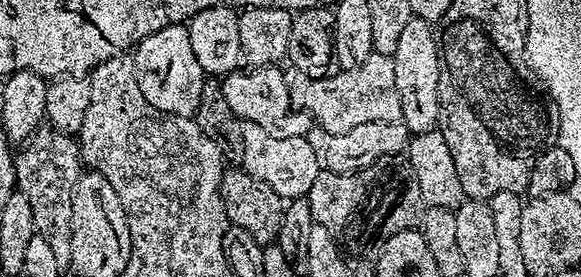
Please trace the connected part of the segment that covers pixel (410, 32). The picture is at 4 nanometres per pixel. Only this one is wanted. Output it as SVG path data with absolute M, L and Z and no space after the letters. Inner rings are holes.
M414 17L401 32L393 56L393 73L397 73L397 94L401 96L401 122L412 135L433 131L439 125L439 41L430 23Z

